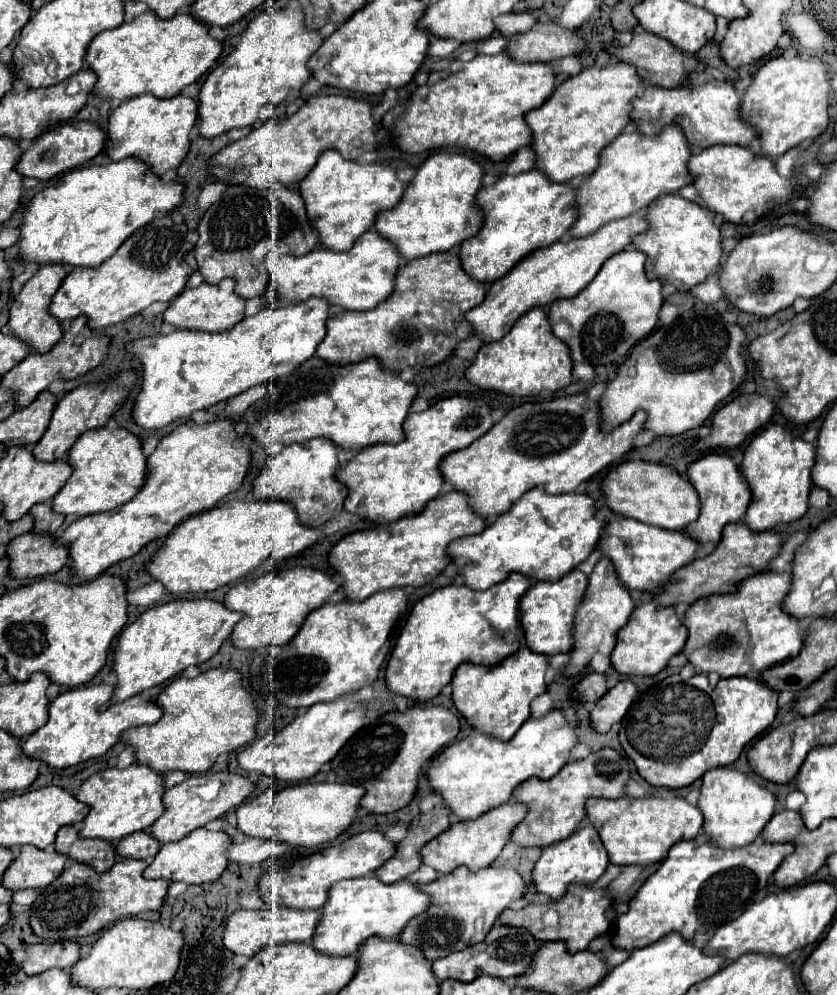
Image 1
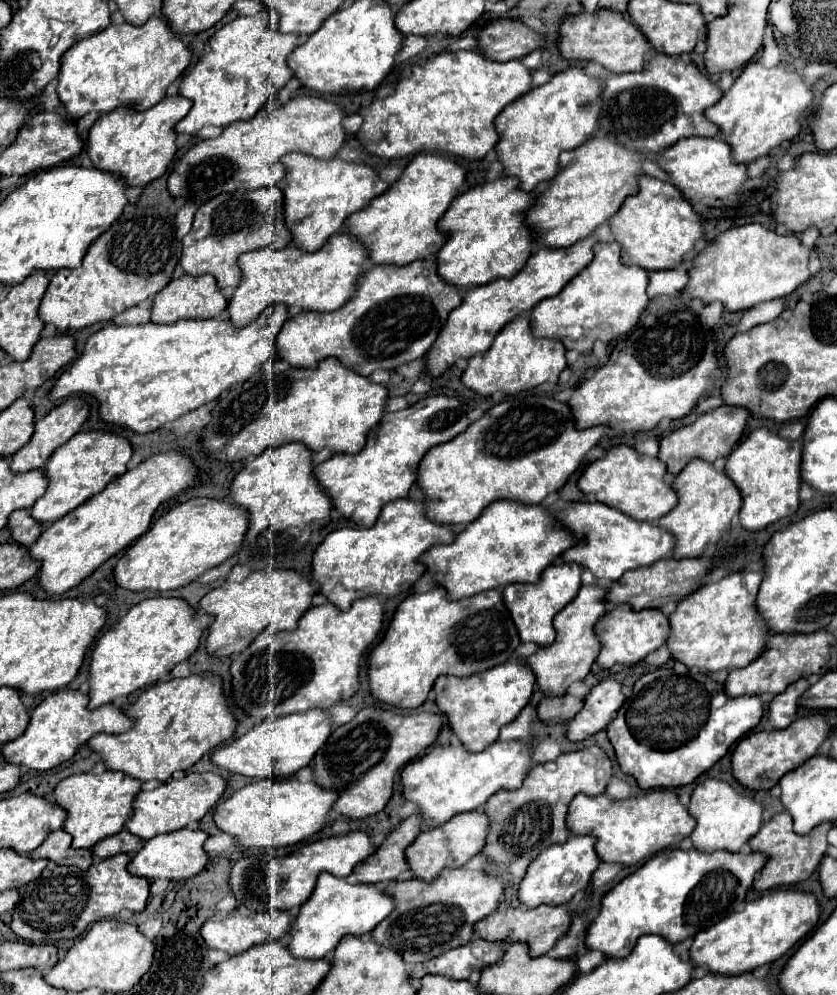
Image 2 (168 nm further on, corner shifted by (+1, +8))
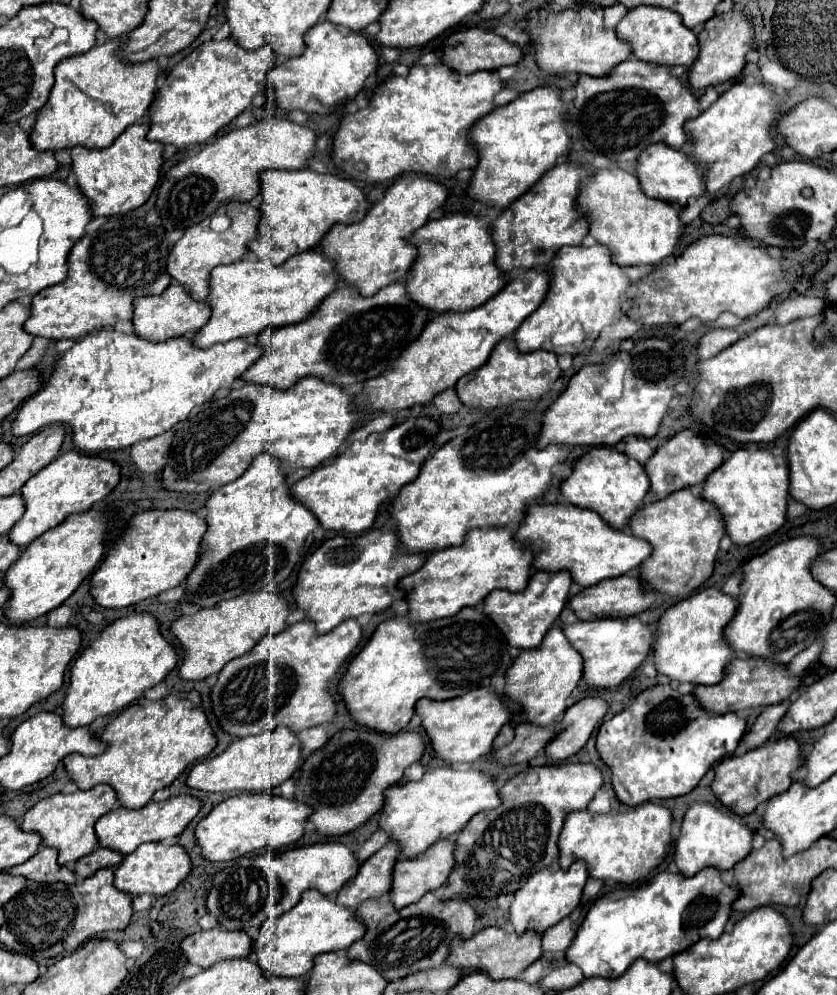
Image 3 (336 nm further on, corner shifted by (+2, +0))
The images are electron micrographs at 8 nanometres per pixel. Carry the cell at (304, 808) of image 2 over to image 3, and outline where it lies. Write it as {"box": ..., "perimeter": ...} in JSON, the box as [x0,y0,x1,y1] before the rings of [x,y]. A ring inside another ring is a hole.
{"box":[196,792,312,862],"perimeter":[[[242,792],[238,796],[232,796],[198,822],[196,826],[196,838],[202,846],[204,858],[222,862],[240,858],[248,852],[262,850],[262,848],[286,848],[294,842],[298,842],[304,836],[304,826],[308,818],[312,816],[312,808],[304,802],[290,800],[284,796],[276,796],[270,792]]]}

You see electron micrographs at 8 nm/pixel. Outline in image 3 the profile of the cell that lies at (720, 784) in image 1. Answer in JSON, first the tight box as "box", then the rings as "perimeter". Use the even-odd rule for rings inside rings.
{"box":[674,802,752,876],"perimeter":[[[696,802],[688,808],[680,836],[674,848],[674,862],[684,876],[692,876],[706,866],[716,866],[720,870],[730,870],[738,860],[746,858],[752,850],[752,830],[736,820],[734,816],[718,810],[708,802]]]}

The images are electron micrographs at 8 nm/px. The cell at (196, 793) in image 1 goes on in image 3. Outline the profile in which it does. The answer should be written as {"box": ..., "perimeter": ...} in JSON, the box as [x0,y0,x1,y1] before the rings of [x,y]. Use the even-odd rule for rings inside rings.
{"box":[96,794,202,854],"perimeter":[[[186,794],[172,796],[164,802],[150,802],[138,810],[116,806],[112,812],[104,814],[96,822],[96,836],[98,836],[100,846],[130,854],[144,842],[160,842],[160,840],[166,840],[172,836],[180,836],[182,830],[196,818],[200,808],[202,808],[202,802],[198,798],[186,796]]]}

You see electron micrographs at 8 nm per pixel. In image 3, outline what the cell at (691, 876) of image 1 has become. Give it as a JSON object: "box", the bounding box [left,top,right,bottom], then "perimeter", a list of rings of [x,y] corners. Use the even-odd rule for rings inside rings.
{"box":[566,868,738,978],"perimeter":[[[704,868],[694,876],[680,872],[658,872],[652,880],[600,896],[588,910],[566,960],[580,966],[586,978],[618,978],[636,958],[660,962],[680,954],[700,938],[718,938],[738,898],[734,884],[722,882],[718,868]]]}

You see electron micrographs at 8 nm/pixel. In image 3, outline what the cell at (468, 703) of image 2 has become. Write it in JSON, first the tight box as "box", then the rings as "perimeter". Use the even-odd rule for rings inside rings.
{"box":[416,688,512,762],"perimeter":[[[486,688],[466,692],[452,700],[422,698],[416,702],[416,714],[422,718],[422,726],[428,732],[436,754],[450,762],[474,762],[488,754],[502,726],[512,720],[512,710],[508,708],[506,698]]]}

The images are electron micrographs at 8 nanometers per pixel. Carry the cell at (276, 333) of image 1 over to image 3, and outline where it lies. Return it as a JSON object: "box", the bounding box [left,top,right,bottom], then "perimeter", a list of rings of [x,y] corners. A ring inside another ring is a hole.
{"box":[12,330,264,454],"perimeter":[[[98,330],[78,340],[68,352],[64,352],[54,366],[50,380],[42,386],[36,396],[28,398],[12,424],[16,436],[32,434],[42,430],[46,424],[70,424],[74,444],[86,454],[98,454],[102,450],[128,448],[140,440],[154,438],[162,432],[172,430],[178,422],[186,420],[188,414],[212,400],[220,388],[230,388],[234,380],[242,376],[264,352],[264,346],[256,338],[236,338],[226,344],[214,344],[212,348],[198,348],[186,336],[168,338],[164,342],[152,342],[136,334],[122,334],[116,330]]]}

